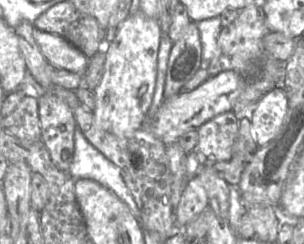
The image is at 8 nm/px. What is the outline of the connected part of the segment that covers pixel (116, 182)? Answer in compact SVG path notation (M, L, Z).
M77 128L74 133L74 158L69 169L76 179L91 179L122 200L140 222L141 212L125 184L120 169L99 152Z

